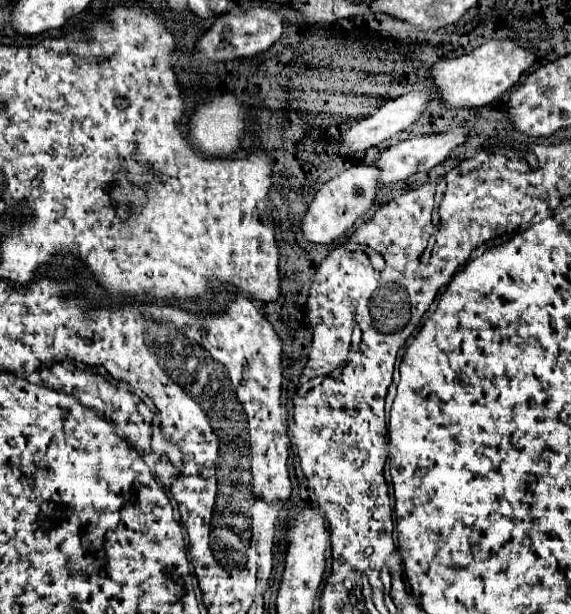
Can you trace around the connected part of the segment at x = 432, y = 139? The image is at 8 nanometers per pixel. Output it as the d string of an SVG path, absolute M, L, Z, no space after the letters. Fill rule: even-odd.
M468 121L464 125L458 125L450 131L444 131L444 133L426 133L426 135L418 135L418 137L412 137L412 139L406 139L406 141L400 141L392 147L388 147L380 159L378 159L378 167L382 169L382 175L380 175L380 181L382 183L396 183L396 181L402 181L402 179L408 179L410 175L418 173L418 171L430 171L432 167L436 167L438 163L442 163L456 147L464 145L466 139L468 139L468 133L472 131L474 123Z

